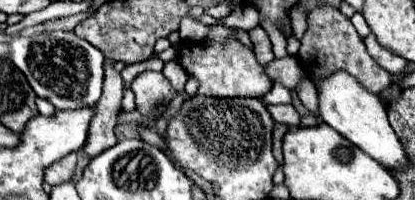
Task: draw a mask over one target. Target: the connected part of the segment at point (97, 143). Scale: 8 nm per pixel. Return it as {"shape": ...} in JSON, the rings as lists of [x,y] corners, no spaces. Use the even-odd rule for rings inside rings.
{"shape":[[[106,61],[104,65],[106,79],[102,88],[102,97],[95,105],[95,114],[89,125],[88,139],[84,151],[90,157],[106,151],[116,144],[116,135],[113,131],[117,125],[116,115],[121,110],[121,101],[124,95],[124,81],[120,73],[112,69],[112,63]]]}

